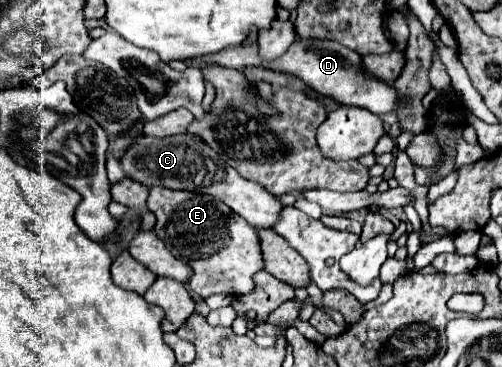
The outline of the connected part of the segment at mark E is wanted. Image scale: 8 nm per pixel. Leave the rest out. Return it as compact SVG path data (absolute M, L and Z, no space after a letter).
M152 187L148 195L148 211L156 215L154 233L158 239L164 241L176 259L194 269L188 283L194 293L206 299L214 293L238 297L254 291L254 275L264 269L258 231L230 207L220 203L220 199L196 191Z

